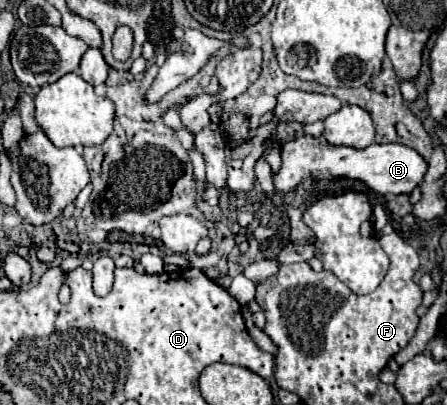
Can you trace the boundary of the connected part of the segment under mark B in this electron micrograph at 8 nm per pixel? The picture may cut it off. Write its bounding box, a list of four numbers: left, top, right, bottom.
[274,136,428,196]

